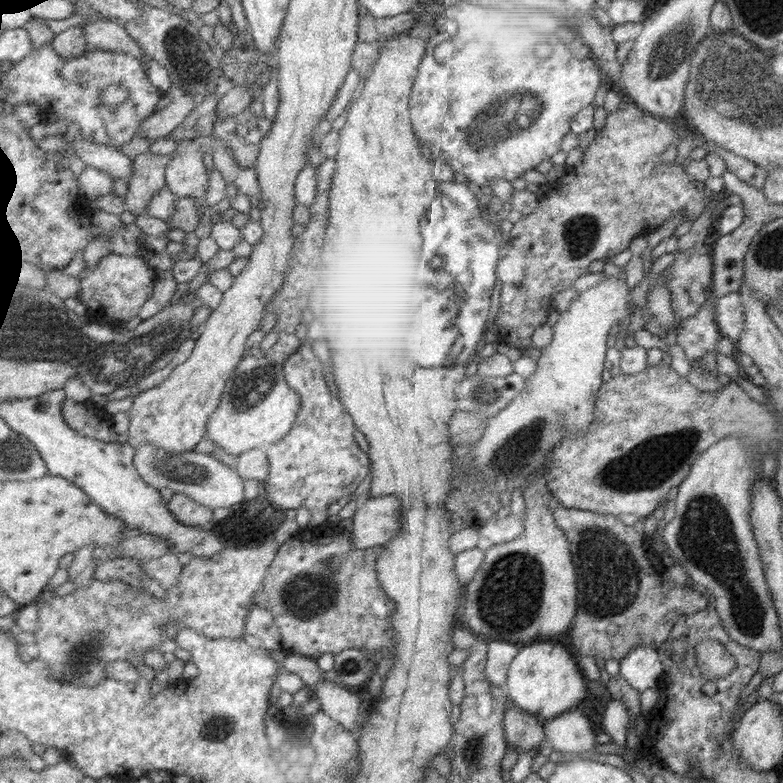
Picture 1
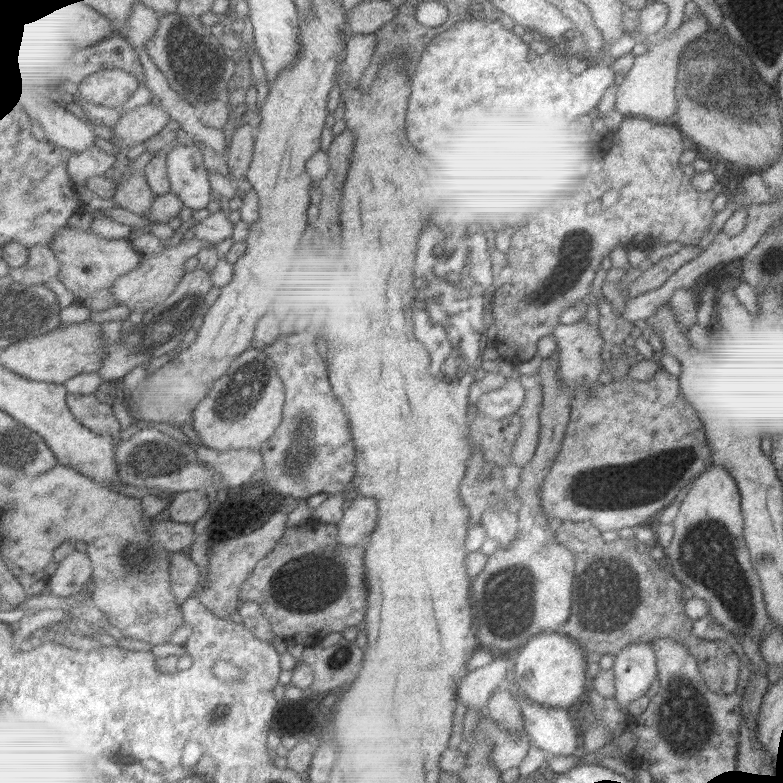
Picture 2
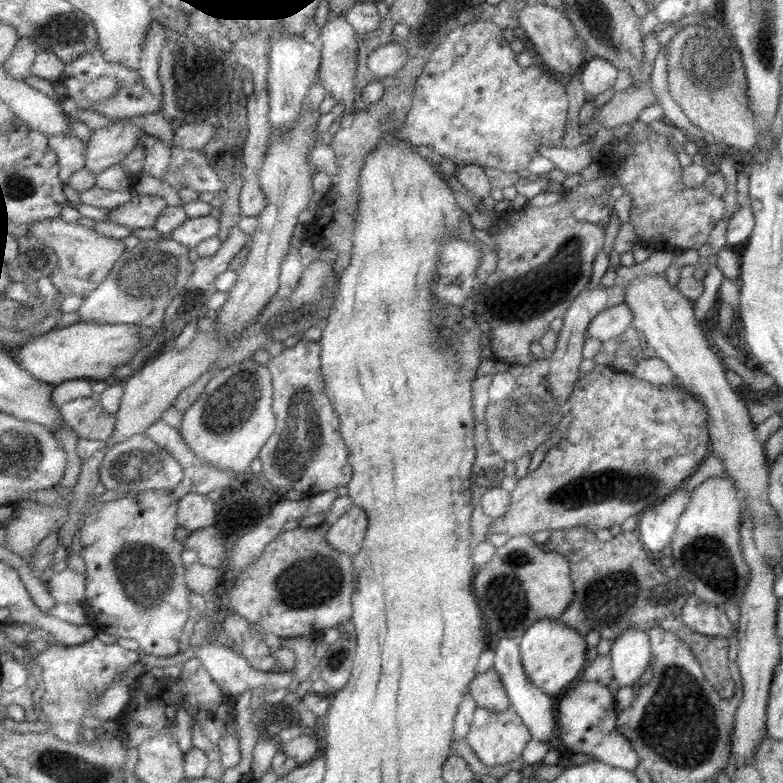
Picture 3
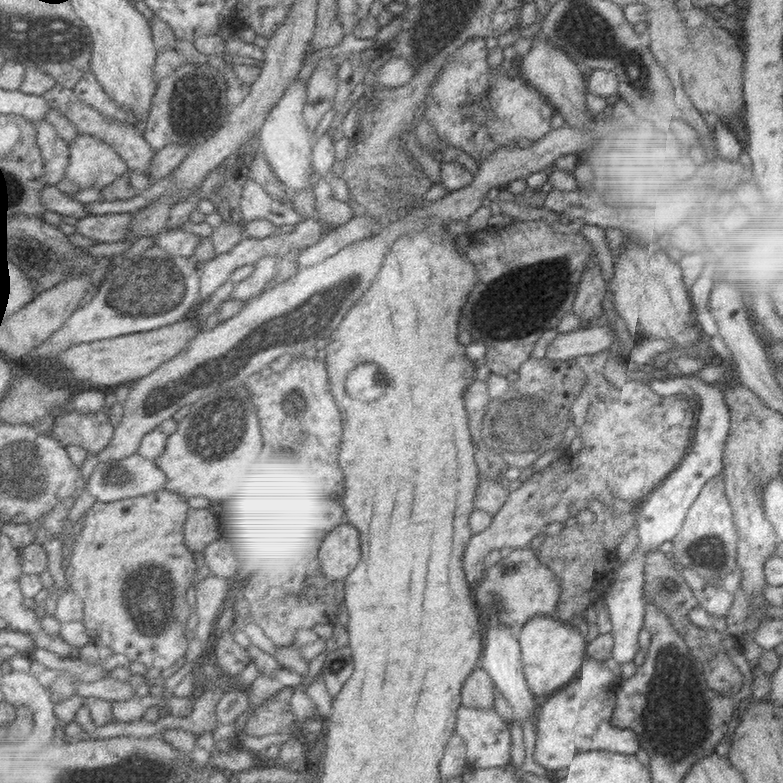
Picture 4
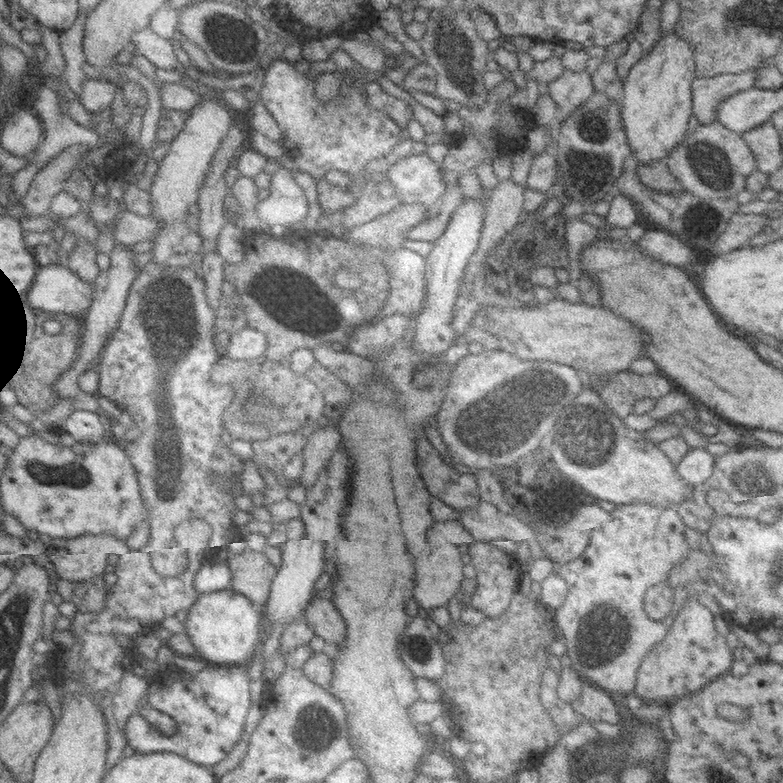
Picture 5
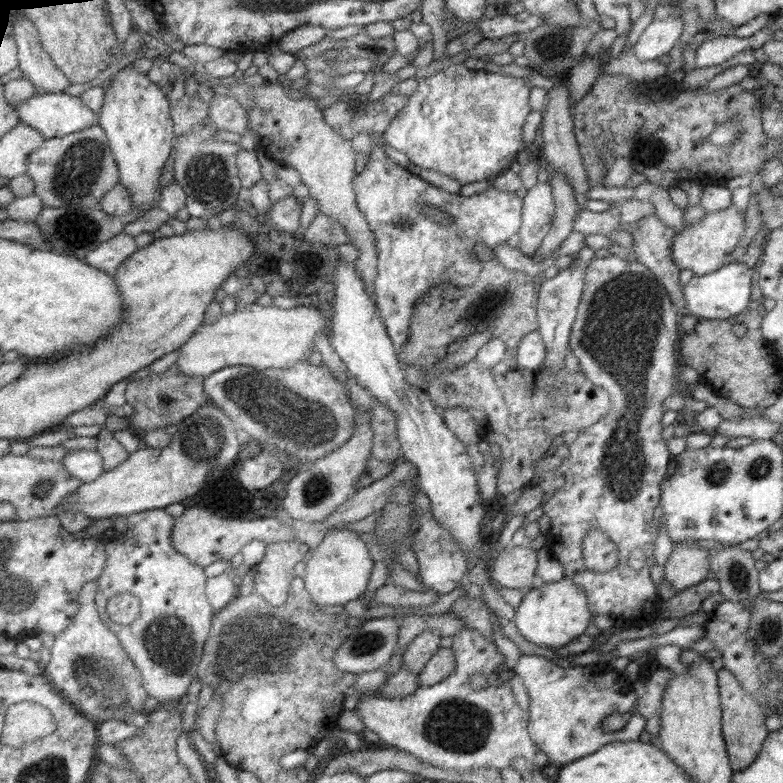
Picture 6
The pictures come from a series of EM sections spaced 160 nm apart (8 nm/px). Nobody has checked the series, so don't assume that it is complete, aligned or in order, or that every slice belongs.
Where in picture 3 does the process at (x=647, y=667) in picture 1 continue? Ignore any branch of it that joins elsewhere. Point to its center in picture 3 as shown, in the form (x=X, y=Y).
(x=630, y=653)

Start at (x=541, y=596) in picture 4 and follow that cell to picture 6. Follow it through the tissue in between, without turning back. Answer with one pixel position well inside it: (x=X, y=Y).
(x=515, y=569)

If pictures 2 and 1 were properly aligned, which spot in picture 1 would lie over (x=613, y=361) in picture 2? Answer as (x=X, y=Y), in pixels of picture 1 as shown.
(x=613, y=350)

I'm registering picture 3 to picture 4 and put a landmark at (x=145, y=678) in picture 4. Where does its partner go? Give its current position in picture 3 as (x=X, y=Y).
(x=146, y=669)

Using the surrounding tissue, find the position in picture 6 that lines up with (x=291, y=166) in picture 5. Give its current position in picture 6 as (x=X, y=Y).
(x=502, y=167)

